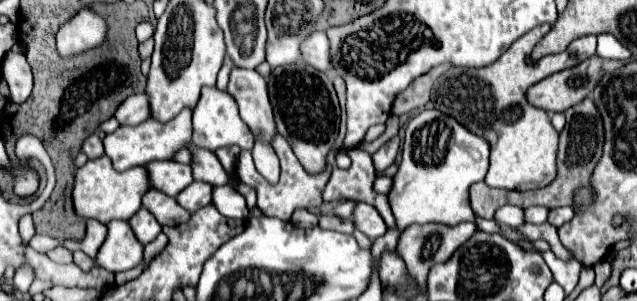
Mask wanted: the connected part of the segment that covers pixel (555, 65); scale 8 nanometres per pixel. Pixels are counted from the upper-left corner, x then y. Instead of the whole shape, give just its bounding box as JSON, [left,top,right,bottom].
[430,23,596,190]

